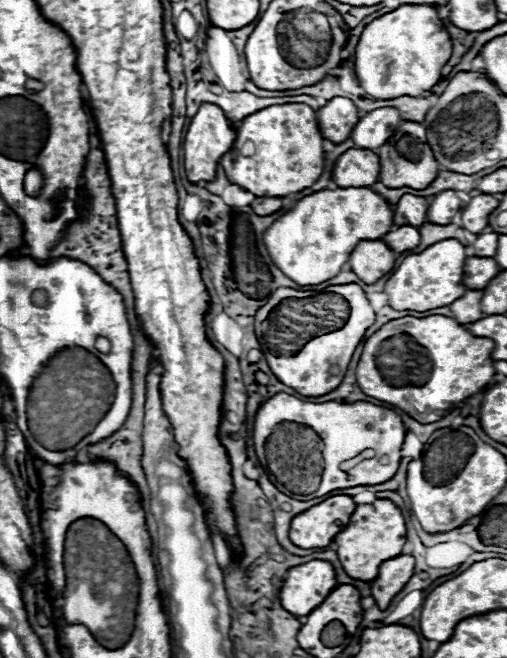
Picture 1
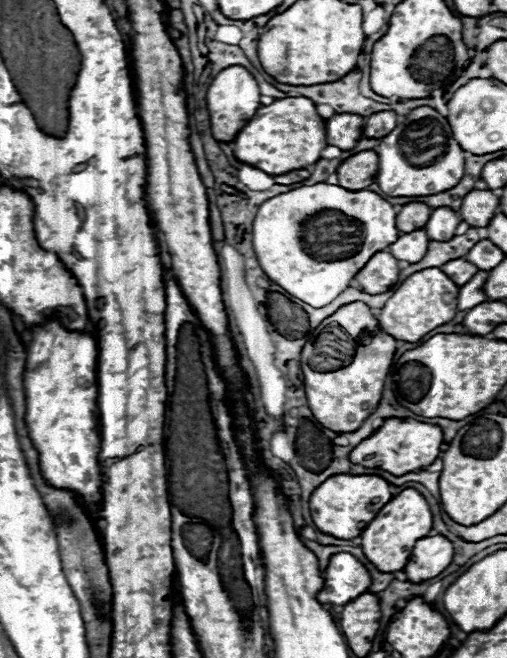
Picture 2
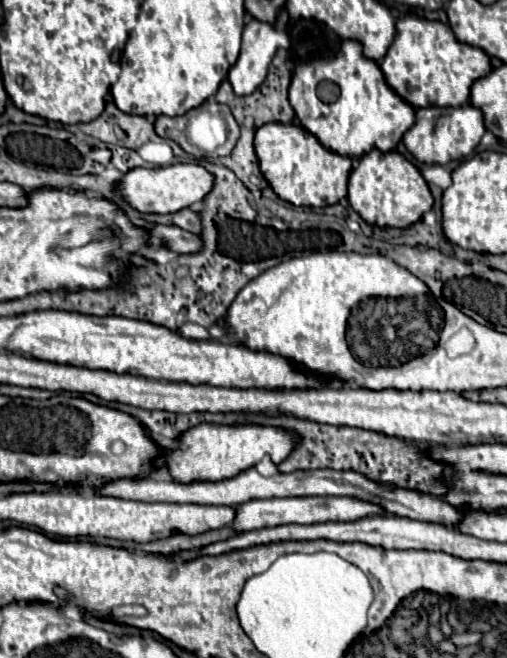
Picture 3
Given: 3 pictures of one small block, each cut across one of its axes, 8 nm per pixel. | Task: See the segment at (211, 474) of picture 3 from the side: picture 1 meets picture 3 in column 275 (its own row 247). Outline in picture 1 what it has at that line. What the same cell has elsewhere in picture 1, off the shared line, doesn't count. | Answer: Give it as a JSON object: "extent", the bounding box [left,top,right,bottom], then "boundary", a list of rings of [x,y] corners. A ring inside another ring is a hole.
{"extent":[384,238,468,312],"boundary":[[[454,238],[440,240],[422,250],[420,254],[406,256],[386,282],[384,292],[388,294],[388,304],[394,310],[416,310],[416,312],[426,312],[432,308],[442,308],[452,304],[468,290],[462,282],[464,262],[466,262],[464,246]]]}

